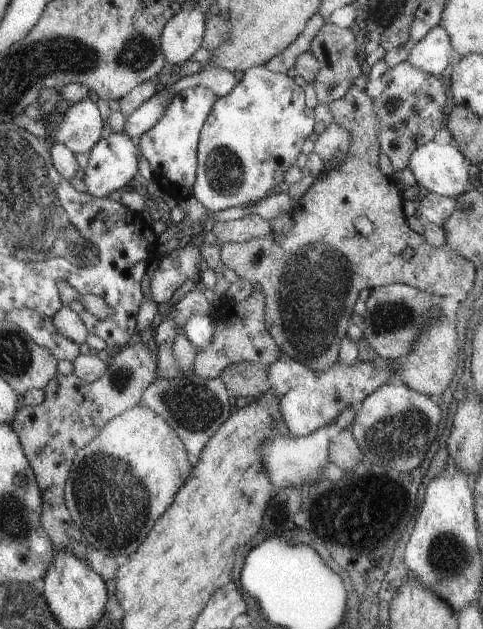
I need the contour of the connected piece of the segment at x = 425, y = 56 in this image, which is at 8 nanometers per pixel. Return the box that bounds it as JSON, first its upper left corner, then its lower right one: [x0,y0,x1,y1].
[406,24,452,75]

